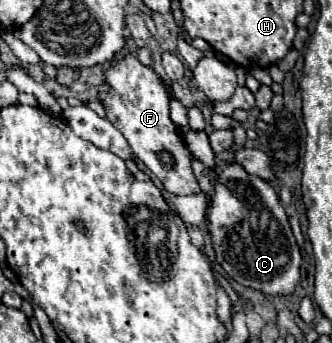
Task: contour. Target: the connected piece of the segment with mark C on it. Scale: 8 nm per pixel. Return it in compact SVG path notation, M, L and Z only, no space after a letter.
M230 164L226 166L218 178L216 178L216 194L210 200L210 234L212 234L212 246L216 252L216 260L220 262L222 270L234 278L236 282L240 282L242 286L260 290L262 294L292 294L298 280L300 280L300 248L294 240L294 234L290 230L288 224L288 216L278 200L278 194L274 192L274 188L256 176L250 176L240 164Z

